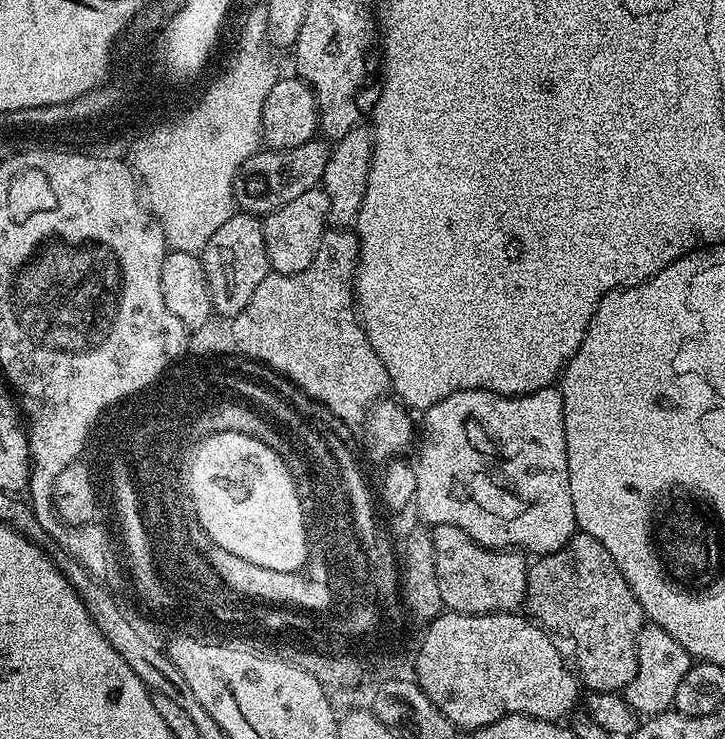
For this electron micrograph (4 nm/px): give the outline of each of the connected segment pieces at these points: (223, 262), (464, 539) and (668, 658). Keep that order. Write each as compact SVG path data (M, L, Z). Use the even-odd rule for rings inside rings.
M233 213L200 251L203 270L208 275L208 288L212 291L213 311L217 315L231 318L241 313L259 283L270 274L262 223L253 213Z
M437 524L431 529L434 562L442 605L467 616L485 616L491 612L516 612L524 603L528 589L528 565L519 550L493 550L476 544L458 526Z
M645 623L638 634L638 654L638 670L622 692L625 702L644 718L669 711L675 705L678 685L681 684L682 678L686 678L686 670L693 666L692 655L682 646L678 646L678 642L674 642L674 638L670 638L670 634L662 630L662 626L649 623Z

